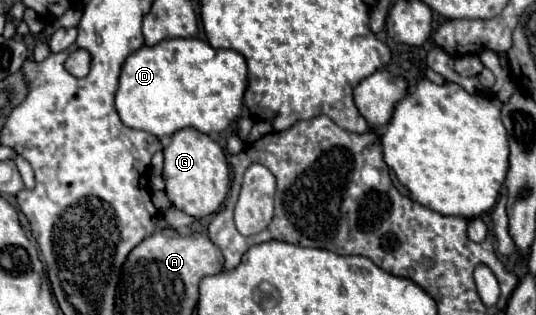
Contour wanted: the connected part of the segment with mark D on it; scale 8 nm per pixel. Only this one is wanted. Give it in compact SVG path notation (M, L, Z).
M168 38L154 46L142 46L122 64L116 90L116 110L128 128L150 132L158 138L172 136L180 128L196 128L204 134L226 130L242 110L246 90L246 60L234 50L216 50L198 38Z

